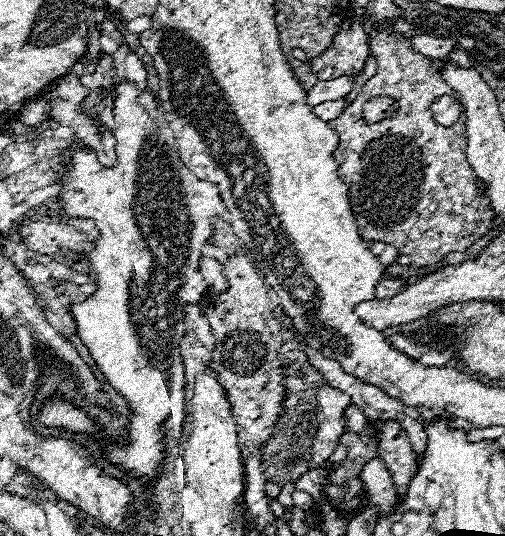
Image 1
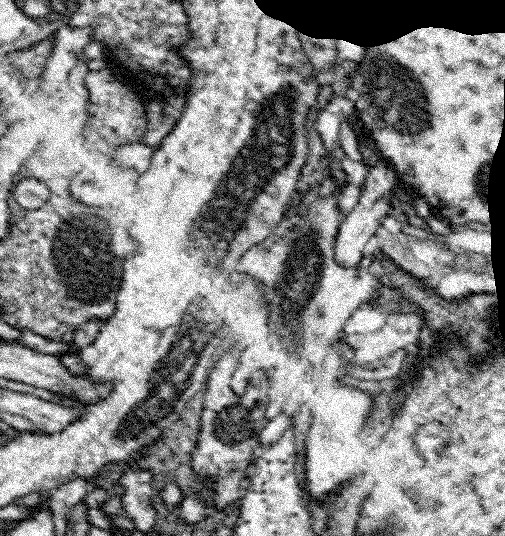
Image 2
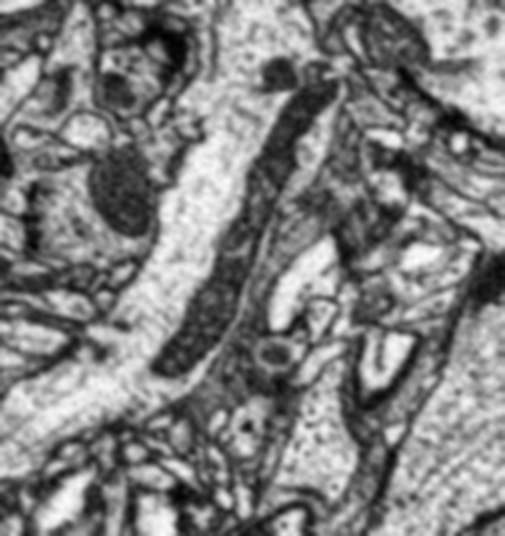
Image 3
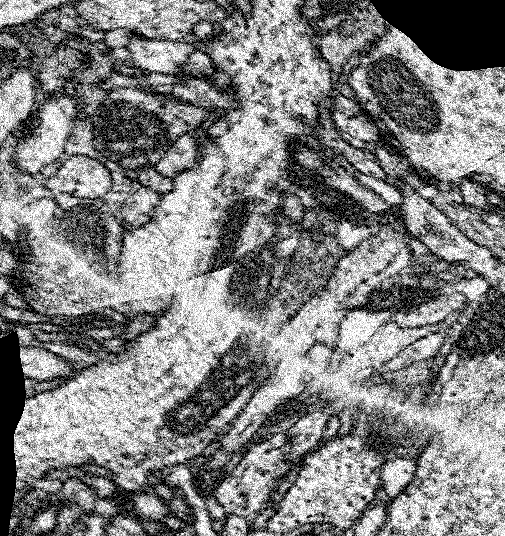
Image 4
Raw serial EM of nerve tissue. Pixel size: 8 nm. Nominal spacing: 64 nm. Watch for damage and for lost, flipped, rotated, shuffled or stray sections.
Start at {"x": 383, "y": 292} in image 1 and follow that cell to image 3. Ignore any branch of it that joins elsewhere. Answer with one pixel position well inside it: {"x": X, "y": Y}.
{"x": 105, "y": 299}

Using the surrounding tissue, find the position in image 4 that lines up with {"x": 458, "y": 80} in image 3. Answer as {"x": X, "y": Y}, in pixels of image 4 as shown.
{"x": 436, "y": 146}

